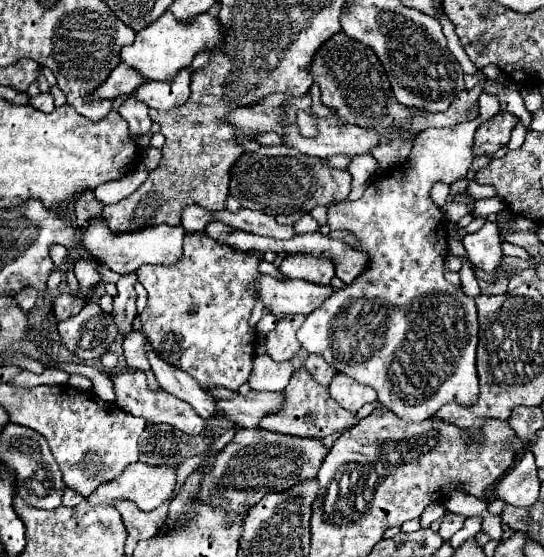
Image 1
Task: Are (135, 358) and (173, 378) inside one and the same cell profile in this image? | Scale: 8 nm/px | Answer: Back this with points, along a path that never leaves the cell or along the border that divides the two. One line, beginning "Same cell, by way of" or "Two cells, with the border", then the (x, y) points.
Two cells, with the border (144, 334), (144, 350), (146, 350), (146, 356), (149, 360), (151, 371), (155, 374), (155, 379), (159, 382), (161, 390)

